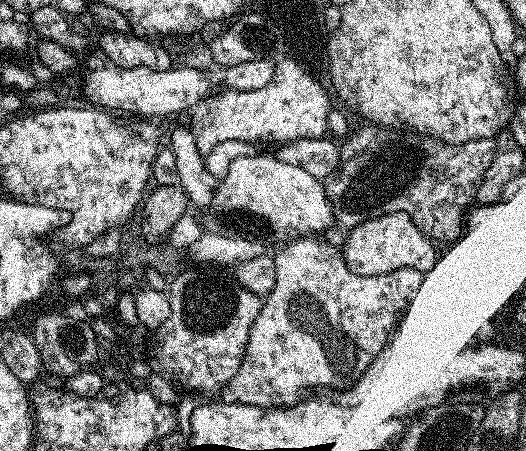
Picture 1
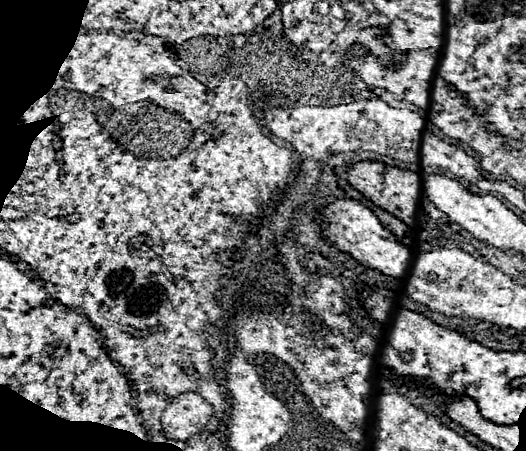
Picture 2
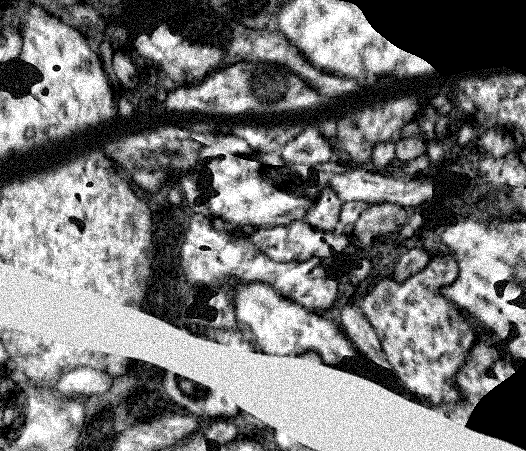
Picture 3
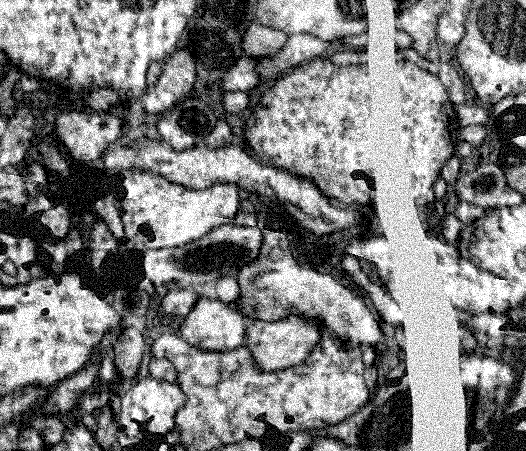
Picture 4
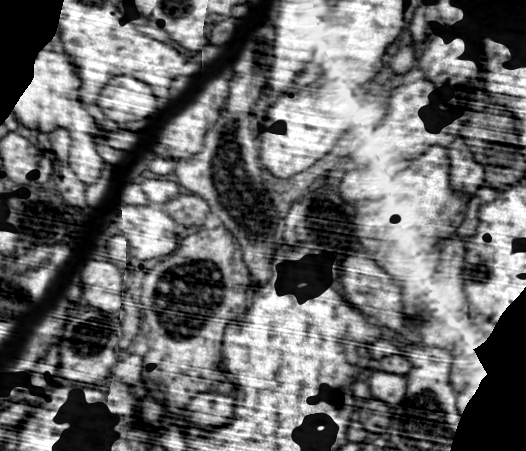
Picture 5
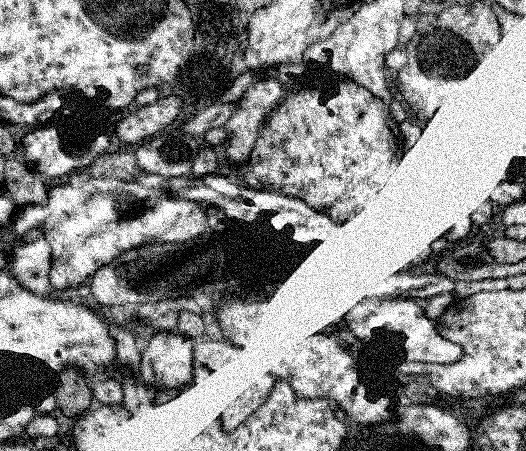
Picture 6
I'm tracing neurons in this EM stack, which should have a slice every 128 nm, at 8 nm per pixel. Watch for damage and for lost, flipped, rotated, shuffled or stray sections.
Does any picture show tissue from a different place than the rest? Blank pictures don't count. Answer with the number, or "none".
2

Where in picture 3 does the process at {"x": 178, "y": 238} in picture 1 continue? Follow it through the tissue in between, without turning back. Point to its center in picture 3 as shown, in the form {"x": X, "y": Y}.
{"x": 350, "y": 209}

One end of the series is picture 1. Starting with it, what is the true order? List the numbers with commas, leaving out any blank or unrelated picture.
1, 3, 4, 6, 5

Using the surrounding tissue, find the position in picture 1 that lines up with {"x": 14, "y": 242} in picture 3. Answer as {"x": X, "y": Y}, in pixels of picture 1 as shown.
{"x": 462, "y": 21}

